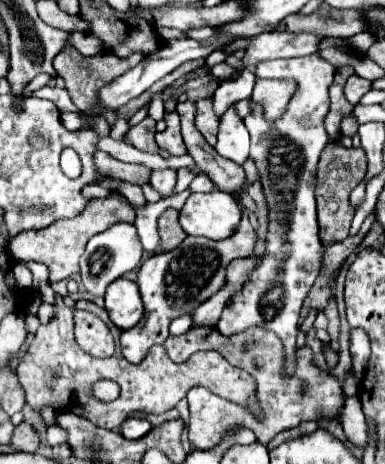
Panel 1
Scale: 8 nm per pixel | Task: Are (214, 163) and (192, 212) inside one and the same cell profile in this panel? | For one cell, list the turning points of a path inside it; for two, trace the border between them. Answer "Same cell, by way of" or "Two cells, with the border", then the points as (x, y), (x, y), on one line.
Two cells, with the border (216, 188), (223, 190), (228, 194), (231, 194), (233, 197), (236, 197)

